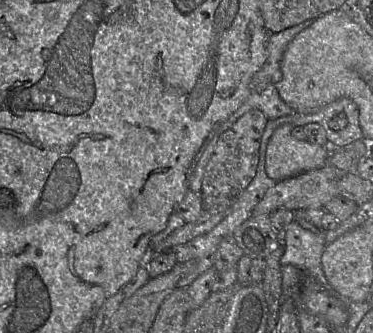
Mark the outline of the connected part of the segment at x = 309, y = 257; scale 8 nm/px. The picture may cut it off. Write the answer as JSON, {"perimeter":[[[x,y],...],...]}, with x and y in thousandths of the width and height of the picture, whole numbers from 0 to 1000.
{"perimeter":[[[788,661],[764,688],[761,715],[753,799],[796,796],[866,850],[874,835],[861,802],[861,766],[874,739],[871,706],[845,703]]]}

